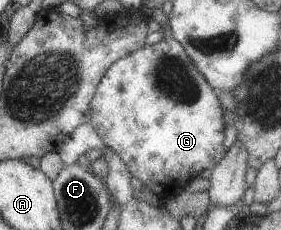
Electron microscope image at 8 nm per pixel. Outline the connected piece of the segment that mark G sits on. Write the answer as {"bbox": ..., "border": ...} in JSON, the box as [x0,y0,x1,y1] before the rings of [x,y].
{"bbox":[89,37,224,198],"border":[[[163,37],[154,45],[144,46],[117,59],[106,71],[89,103],[90,121],[97,136],[127,167],[129,174],[147,190],[157,190],[165,198],[179,194],[205,169],[224,157],[223,110],[217,93],[195,68],[183,47],[172,37]]]}

